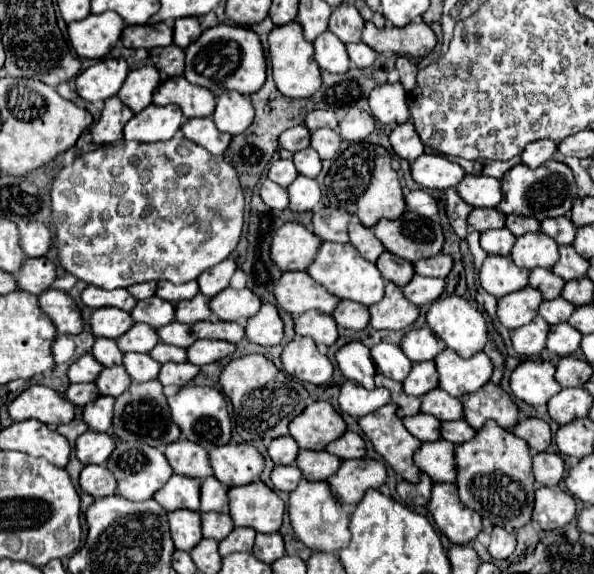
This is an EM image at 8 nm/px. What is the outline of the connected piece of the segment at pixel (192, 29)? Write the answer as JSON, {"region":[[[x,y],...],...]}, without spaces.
{"region":[[[186,16],[174,22],[174,44],[180,48],[190,46],[202,34],[200,22],[194,16]]]}

